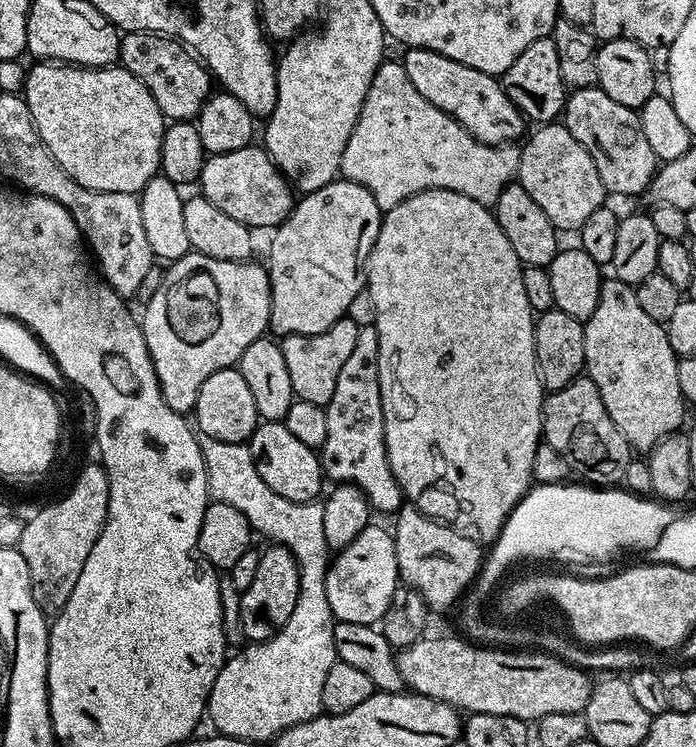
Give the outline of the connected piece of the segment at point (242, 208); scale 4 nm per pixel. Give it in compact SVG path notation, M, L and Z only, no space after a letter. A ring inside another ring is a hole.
M249 146L242 150L230 150L230 154L208 156L202 166L198 181L199 195L205 196L209 204L218 206L222 214L230 214L249 230L268 228L274 230L292 212L294 189L276 169L276 164L260 146Z

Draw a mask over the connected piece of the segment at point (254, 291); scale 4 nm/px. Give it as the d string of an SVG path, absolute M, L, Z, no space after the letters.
M189 251L180 260L167 265L162 286L143 305L142 327L150 358L154 362L162 398L170 410L188 414L196 407L198 390L210 374L231 368L239 361L250 342L261 339L269 331L272 319L272 287L268 269L263 263L246 260L215 260L207 252Z

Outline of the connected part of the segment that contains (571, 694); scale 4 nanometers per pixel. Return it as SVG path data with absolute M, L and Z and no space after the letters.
M459 635L430 636L396 652L398 670L416 695L441 700L465 713L498 714L535 722L546 714L583 713L592 693L585 669L547 652L481 646Z

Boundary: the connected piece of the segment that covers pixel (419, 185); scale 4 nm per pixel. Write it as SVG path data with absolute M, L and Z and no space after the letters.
M400 62L378 66L340 163L340 176L366 186L381 210L431 188L454 190L492 206L519 171L520 148L515 143L483 144L474 138L453 116L438 110L414 90Z

